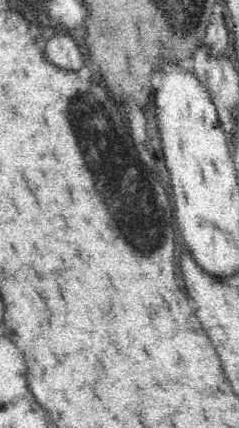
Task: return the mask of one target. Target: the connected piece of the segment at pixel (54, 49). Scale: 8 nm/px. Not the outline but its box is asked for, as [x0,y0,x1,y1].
[44,33,87,71]

